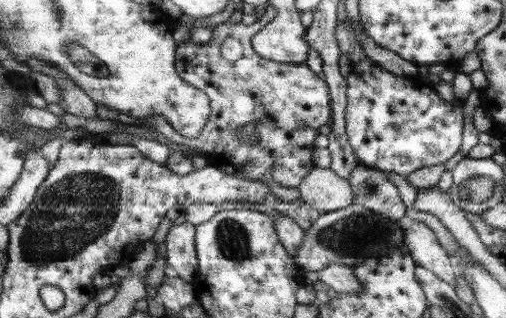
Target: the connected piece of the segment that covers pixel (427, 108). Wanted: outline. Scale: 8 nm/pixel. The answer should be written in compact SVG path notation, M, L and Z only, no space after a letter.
M348 17L336 20L334 39L343 56L352 64L352 71L346 78L347 106L346 131L351 148L362 166L369 169L378 168L383 172L395 172L401 176L409 176L412 172L425 166L433 166L447 162L462 146L462 132L465 116L462 108L441 98L435 88L415 79L400 77L381 65L364 51L362 42L356 37L354 24Z

